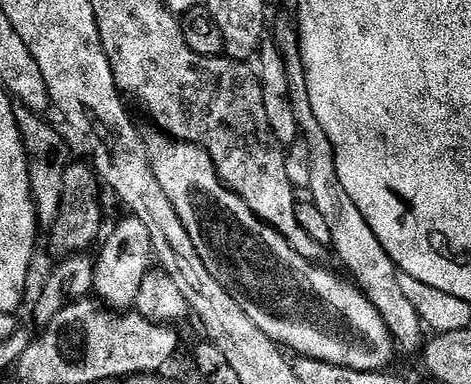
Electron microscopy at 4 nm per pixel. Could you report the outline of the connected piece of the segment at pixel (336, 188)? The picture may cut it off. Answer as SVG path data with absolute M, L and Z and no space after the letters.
M281 21L275 28L273 43L284 60L284 70L287 71L287 86L290 91L291 106L294 107L294 117L301 142L307 146L310 155L310 183L308 193L310 201L316 209L322 212L322 217L331 233L331 248L335 250L342 264L349 270L352 281L368 298L377 310L394 343L409 354L420 353L427 343L427 329L415 306L404 297L398 280L398 267L390 258L382 244L375 237L359 211L351 201L338 176L338 166L335 165L334 147L327 138L326 131L319 125L311 106L310 92L307 90L305 60L301 54L300 35L289 21Z

